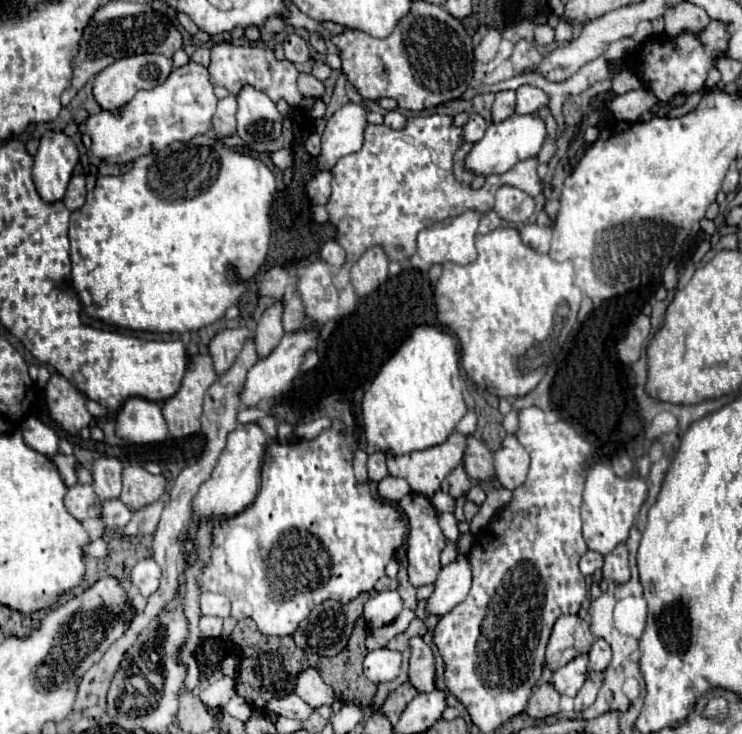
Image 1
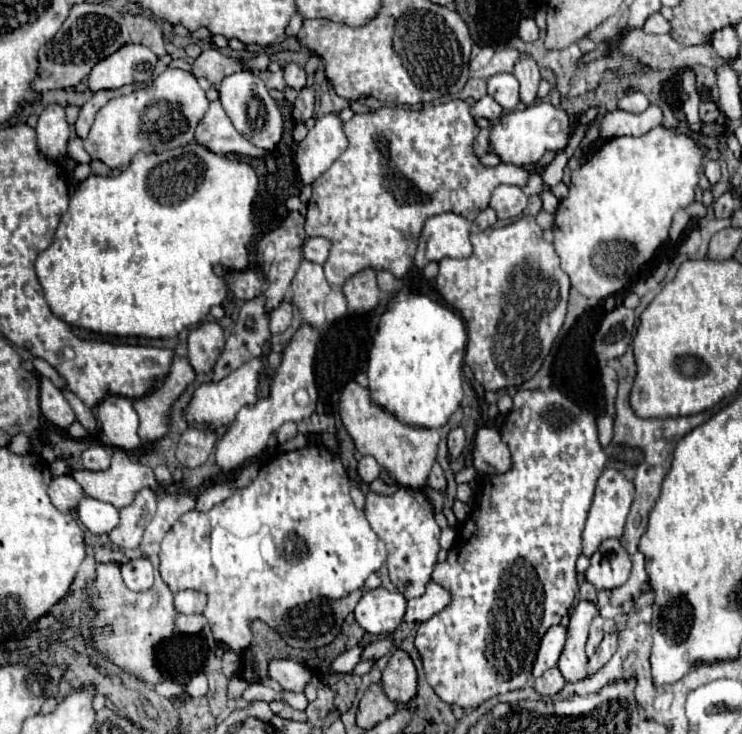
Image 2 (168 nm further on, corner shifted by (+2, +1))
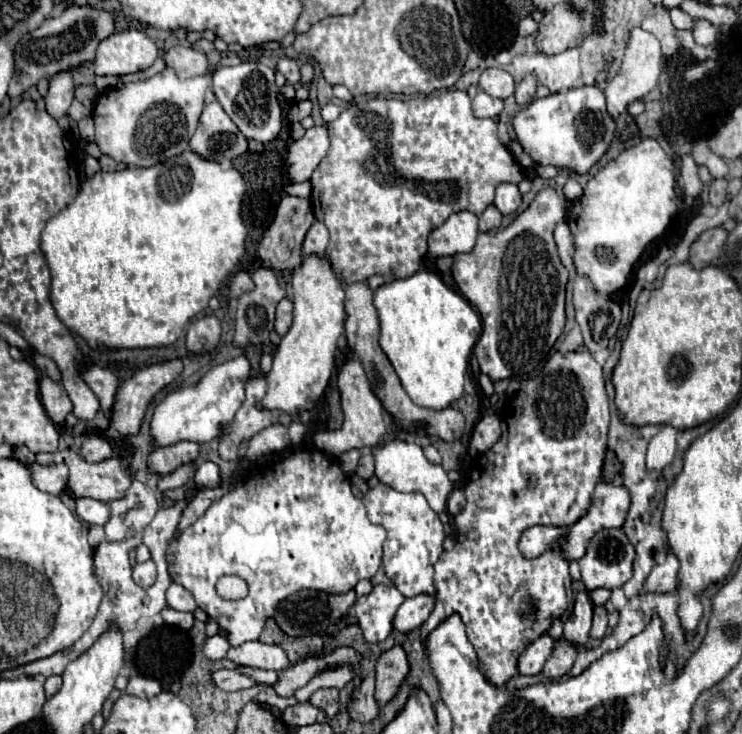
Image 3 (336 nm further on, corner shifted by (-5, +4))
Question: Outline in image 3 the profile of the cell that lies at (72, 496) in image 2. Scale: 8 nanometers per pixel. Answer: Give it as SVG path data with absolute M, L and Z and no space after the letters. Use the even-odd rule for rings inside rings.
M37 462L27 464L31 472L33 484L49 494L61 494L67 488L67 466L65 464L47 464L41 466Z

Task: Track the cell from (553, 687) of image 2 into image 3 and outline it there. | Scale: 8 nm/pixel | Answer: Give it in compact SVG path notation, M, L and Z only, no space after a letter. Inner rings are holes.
M559 638L553 646L553 654L545 662L543 676L549 680L557 680L557 678L565 676L571 670L575 656L577 656L577 648L571 642L567 642L565 638Z

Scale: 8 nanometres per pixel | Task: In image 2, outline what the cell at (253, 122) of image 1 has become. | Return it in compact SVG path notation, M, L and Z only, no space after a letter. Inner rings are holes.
M242 71L242 73L234 73L228 75L228 79L224 79L218 87L220 91L220 101L232 121L232 125L236 127L236 131L246 137L252 145L262 147L272 151L278 141L282 139L282 113L276 105L276 101L268 95L268 89L264 87L262 79L250 71Z

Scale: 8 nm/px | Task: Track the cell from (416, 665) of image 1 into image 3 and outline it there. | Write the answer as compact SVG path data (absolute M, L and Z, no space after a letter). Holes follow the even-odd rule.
M401 646L385 650L375 660L375 700L385 706L397 692L403 678L409 674L409 662Z

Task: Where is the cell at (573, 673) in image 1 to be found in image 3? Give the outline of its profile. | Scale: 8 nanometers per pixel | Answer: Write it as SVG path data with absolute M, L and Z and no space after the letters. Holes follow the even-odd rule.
M583 590L575 598L571 616L563 622L563 636L567 636L567 640L575 640L575 646L583 646L589 640L591 616L593 616L593 604L589 600L589 594Z

